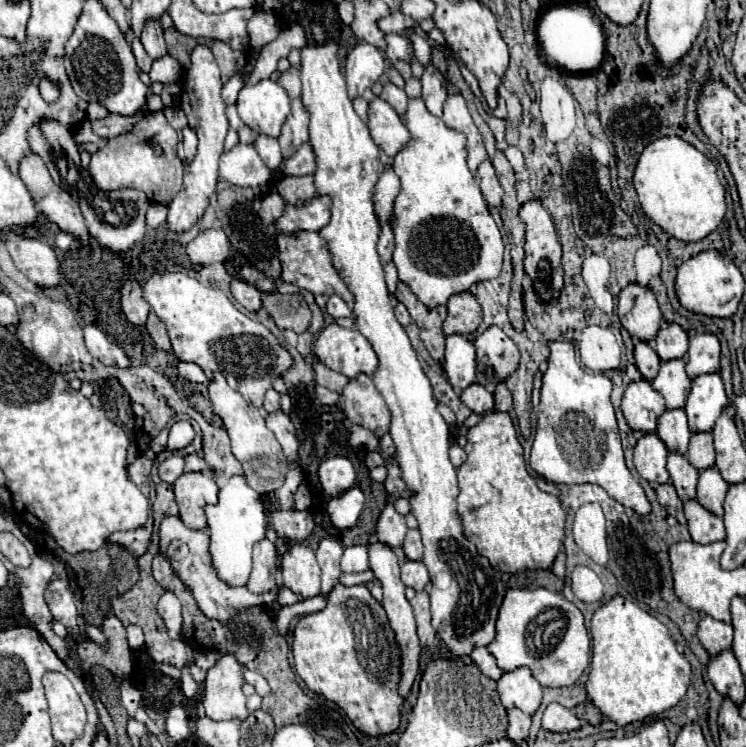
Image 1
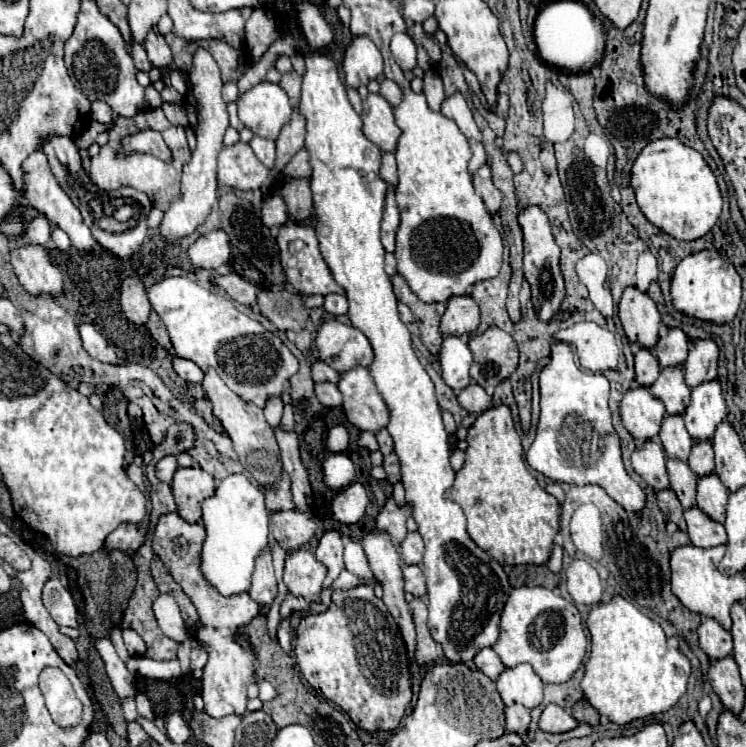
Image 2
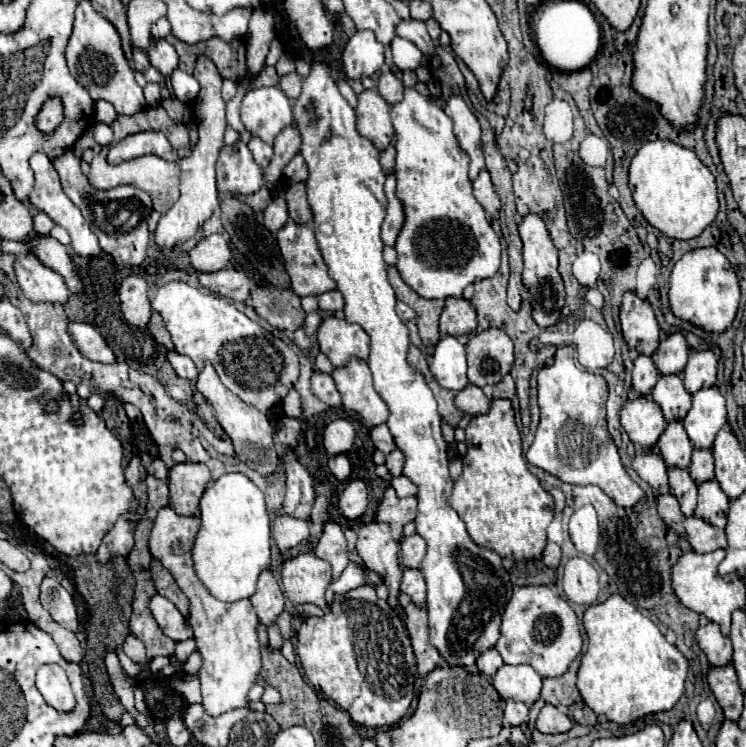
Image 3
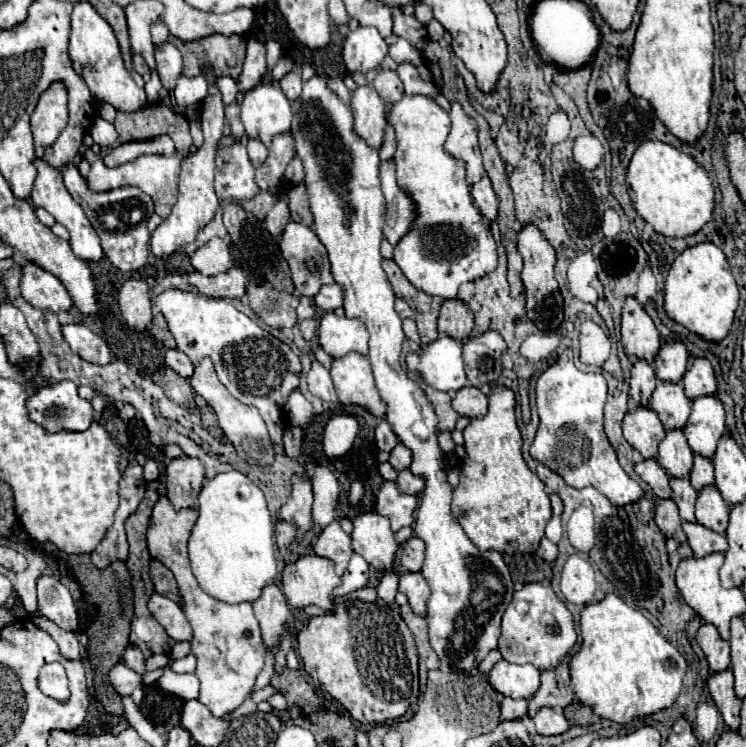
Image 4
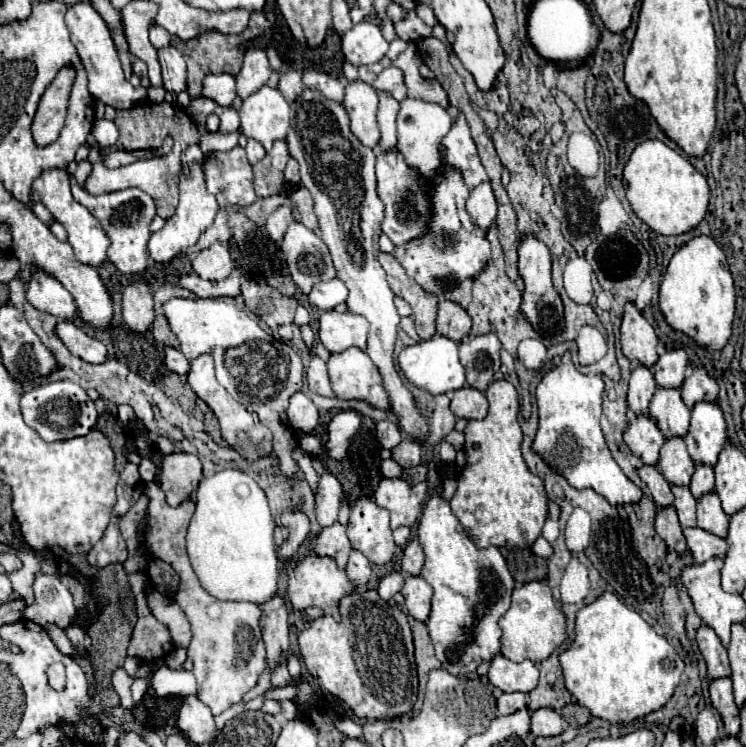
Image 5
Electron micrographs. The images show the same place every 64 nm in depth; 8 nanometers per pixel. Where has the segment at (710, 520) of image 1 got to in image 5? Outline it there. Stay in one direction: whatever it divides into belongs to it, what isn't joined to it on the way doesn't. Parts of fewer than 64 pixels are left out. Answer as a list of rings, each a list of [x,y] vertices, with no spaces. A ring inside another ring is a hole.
[[[684,528],[684,536],[688,542],[688,548],[698,564],[706,562],[712,556],[724,558],[728,552],[728,544],[722,538],[716,538],[714,534],[702,530],[702,528]]]

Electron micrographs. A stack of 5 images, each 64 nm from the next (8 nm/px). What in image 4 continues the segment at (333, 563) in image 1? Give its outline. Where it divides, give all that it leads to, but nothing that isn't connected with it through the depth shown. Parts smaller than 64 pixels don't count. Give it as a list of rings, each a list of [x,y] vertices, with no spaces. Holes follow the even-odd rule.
[[[332,522],[320,532],[320,536],[318,536],[316,544],[314,544],[314,552],[318,556],[334,560],[336,574],[342,576],[354,550],[350,546],[350,536],[342,530],[340,522]]]

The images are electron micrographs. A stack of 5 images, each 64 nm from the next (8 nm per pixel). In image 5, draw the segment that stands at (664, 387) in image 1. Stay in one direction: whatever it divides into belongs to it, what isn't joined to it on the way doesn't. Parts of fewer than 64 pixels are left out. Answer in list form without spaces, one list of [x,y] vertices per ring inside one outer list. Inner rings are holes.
[[[658,388],[650,402],[650,418],[666,438],[682,438],[688,434],[690,410],[684,406],[678,390]]]

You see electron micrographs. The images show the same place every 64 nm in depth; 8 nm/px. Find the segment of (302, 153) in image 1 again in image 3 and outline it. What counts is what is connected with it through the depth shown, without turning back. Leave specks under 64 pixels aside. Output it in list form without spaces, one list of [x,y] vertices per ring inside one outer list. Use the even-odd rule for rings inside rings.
[[[296,154],[290,164],[284,168],[284,176],[290,178],[292,182],[306,182],[308,178],[308,168],[306,168],[306,162],[304,158],[300,158],[300,154]]]

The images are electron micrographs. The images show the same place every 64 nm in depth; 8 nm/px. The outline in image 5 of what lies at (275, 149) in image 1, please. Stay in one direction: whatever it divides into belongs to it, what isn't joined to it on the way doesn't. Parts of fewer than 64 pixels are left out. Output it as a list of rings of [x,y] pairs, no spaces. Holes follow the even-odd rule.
[[[248,140],[248,144],[246,144],[246,156],[248,156],[250,164],[260,162],[260,160],[264,158],[264,154],[266,154],[266,150],[262,148],[260,142],[256,142],[256,140]]]

